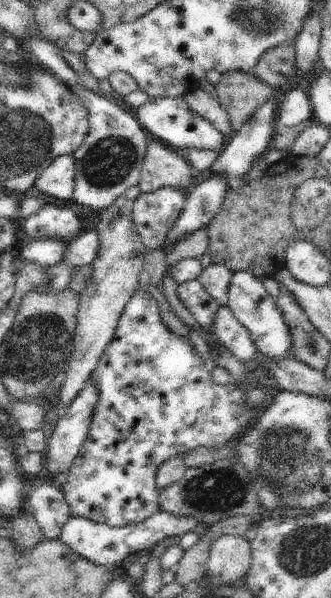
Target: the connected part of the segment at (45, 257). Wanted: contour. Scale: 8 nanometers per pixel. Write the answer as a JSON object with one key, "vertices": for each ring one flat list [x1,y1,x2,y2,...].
{"vertices":[[35,240,27,244,18,256,18,264,23,265,27,262,37,262,43,268,50,268,59,265,65,256,65,250,69,246,65,240]]}

